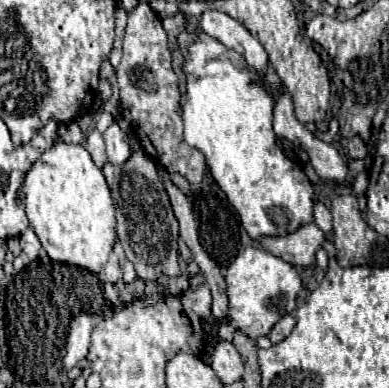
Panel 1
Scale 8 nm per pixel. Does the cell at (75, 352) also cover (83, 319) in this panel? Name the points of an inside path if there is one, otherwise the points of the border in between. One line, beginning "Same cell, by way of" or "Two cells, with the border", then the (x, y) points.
Same cell, by way of (83, 336)

